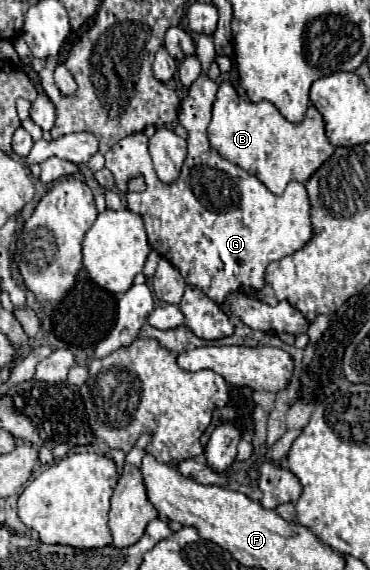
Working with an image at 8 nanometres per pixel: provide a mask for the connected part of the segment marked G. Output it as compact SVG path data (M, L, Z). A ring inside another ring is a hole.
M201 34L197 40L197 58L203 74L191 84L189 94L179 106L179 124L187 130L187 158L179 178L165 184L157 178L147 152L147 136L135 132L119 140L107 154L107 168L115 176L115 186L127 200L127 208L137 212L147 228L149 244L165 256L183 276L185 284L199 286L211 300L221 302L221 294L251 288L263 290L263 272L269 262L295 254L313 238L311 204L303 184L291 182L283 196L271 194L255 176L221 158L209 144L207 126L217 94L217 84L205 76L213 62L213 34ZM141 174L147 182L145 192L129 192L127 180Z

